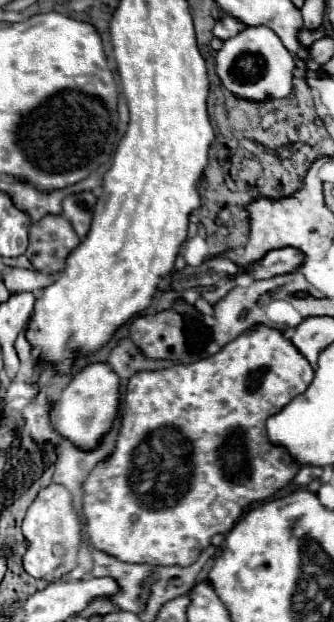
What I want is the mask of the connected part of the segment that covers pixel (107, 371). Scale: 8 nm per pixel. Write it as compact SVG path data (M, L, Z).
M91 363L73 375L57 405L57 433L81 451L93 451L109 433L119 411L119 377L105 363Z

